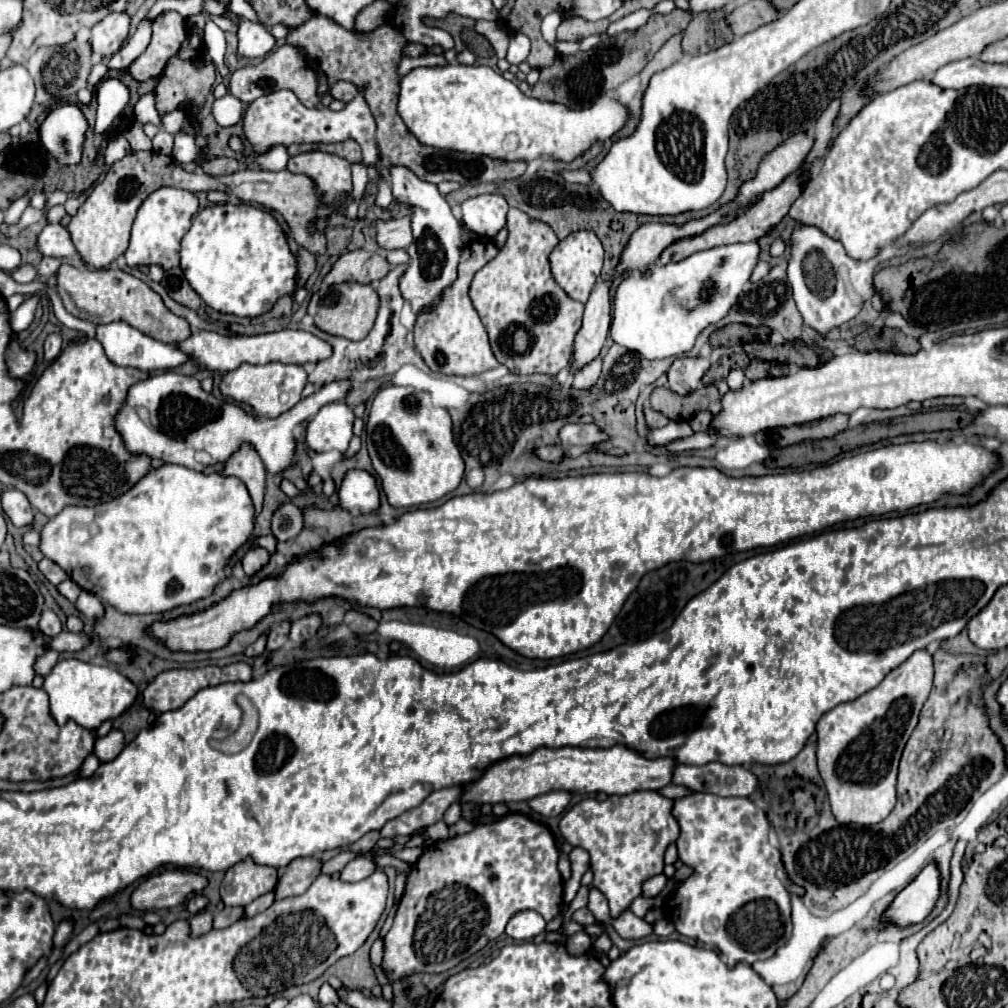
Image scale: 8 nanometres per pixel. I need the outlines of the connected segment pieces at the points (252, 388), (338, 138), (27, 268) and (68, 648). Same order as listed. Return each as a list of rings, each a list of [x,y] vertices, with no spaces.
[[[269,362],[269,364],[261,364],[261,366],[241,364],[237,370],[223,376],[219,388],[227,398],[233,398],[239,404],[251,406],[257,416],[277,418],[279,414],[291,410],[301,400],[301,392],[305,388],[305,384],[307,384],[307,372],[303,366]]]
[[[277,90],[267,96],[257,98],[245,110],[245,138],[253,138],[255,154],[263,154],[273,146],[291,146],[291,144],[335,144],[345,142],[347,138],[357,140],[365,154],[365,166],[373,166],[379,160],[377,142],[375,142],[375,120],[371,110],[359,92],[343,110],[333,112],[329,108],[307,108],[303,106],[291,90]]]
[[[21,264],[11,276],[13,276],[13,280],[17,280],[17,282],[31,282],[31,280],[35,280],[37,270],[35,270],[35,266],[31,266],[31,264]]]
[[[63,632],[51,640],[49,648],[53,648],[55,652],[79,652],[79,650],[87,648],[89,644],[91,644],[91,638],[85,636],[83,632],[79,632],[79,634]]]

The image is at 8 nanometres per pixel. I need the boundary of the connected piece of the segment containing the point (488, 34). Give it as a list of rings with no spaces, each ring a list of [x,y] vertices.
[[[477,20],[474,30],[485,36],[495,49],[498,59],[506,58],[507,46],[509,46],[509,34],[497,21]]]

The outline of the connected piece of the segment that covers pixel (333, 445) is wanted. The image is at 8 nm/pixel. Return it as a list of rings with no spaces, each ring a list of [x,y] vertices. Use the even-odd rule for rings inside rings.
[[[345,402],[325,404],[307,426],[307,444],[315,452],[345,452],[353,438],[353,410]]]

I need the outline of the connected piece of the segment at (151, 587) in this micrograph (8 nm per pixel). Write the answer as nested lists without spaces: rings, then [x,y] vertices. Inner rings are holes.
[[[163,464],[163,466],[147,472],[131,490],[127,490],[127,494],[121,494],[119,498],[113,498],[111,502],[103,502],[99,506],[93,506],[93,508],[81,508],[81,506],[63,508],[61,514],[57,514],[55,518],[51,518],[45,524],[45,528],[41,532],[39,548],[49,560],[59,564],[79,588],[93,592],[97,596],[103,596],[103,602],[107,602],[115,610],[119,610],[123,614],[163,614],[163,612],[173,610],[177,606],[187,606],[187,604],[193,604],[193,602],[199,602],[199,600],[211,596],[215,586],[221,582],[219,570],[223,570],[229,564],[229,560],[233,558],[233,554],[251,540],[253,528],[255,528],[255,506],[253,506],[253,500],[249,496],[247,486],[239,478],[223,476],[219,472],[205,474],[205,472],[185,468],[185,466]]]

